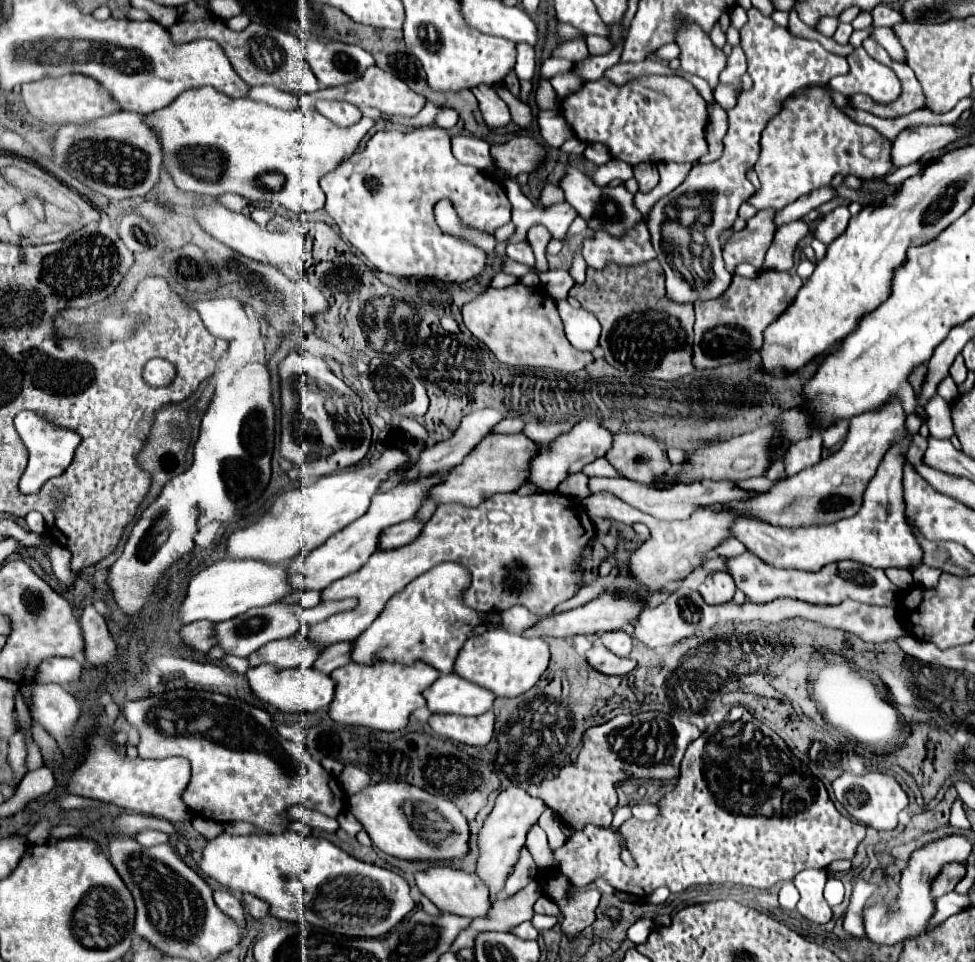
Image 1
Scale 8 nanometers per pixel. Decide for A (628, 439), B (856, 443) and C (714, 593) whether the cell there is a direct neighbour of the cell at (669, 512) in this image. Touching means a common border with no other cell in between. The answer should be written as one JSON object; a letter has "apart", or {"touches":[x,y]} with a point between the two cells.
{"A":{"touches":[635,480]},"B":{"touches":[745,501]},"C":"apart"}

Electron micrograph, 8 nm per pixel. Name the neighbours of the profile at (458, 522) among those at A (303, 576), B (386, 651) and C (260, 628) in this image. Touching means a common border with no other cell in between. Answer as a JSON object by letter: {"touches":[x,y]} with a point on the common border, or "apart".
{"A":{"touches":[353,572]},"B":{"touches":[412,581]},"C":{"touches":[336,613]}}

